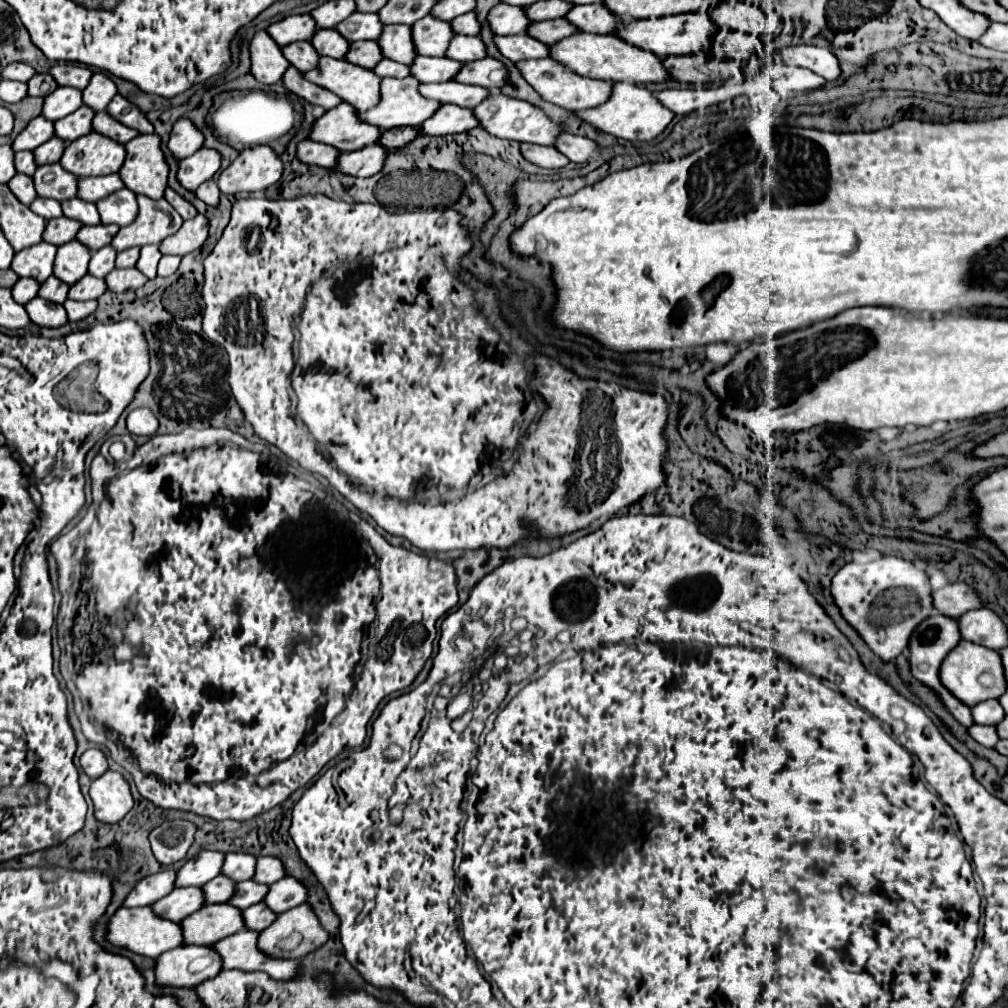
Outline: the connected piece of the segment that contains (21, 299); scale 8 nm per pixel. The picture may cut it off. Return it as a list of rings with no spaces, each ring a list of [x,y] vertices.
[[[20,278],[20,280],[14,284],[14,288],[12,288],[12,298],[14,298],[18,304],[26,304],[28,300],[36,298],[38,288],[40,288],[40,284],[38,284],[34,278]]]

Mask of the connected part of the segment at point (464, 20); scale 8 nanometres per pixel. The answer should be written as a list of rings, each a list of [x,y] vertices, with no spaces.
[[[468,12],[468,14],[462,14],[460,18],[450,20],[450,26],[452,26],[452,32],[454,32],[454,34],[476,36],[476,34],[480,32],[480,24],[478,24],[474,12]]]

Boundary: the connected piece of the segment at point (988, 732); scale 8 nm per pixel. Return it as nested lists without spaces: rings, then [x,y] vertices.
[[[974,724],[968,728],[968,734],[982,746],[986,748],[994,748],[994,744],[998,742],[998,736],[996,736],[996,728],[992,726],[980,726],[980,724]]]

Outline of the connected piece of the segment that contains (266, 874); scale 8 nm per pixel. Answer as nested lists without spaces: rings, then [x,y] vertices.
[[[262,856],[262,858],[256,860],[256,874],[252,876],[254,882],[270,886],[270,884],[278,882],[280,878],[284,878],[284,866],[278,858]]]

